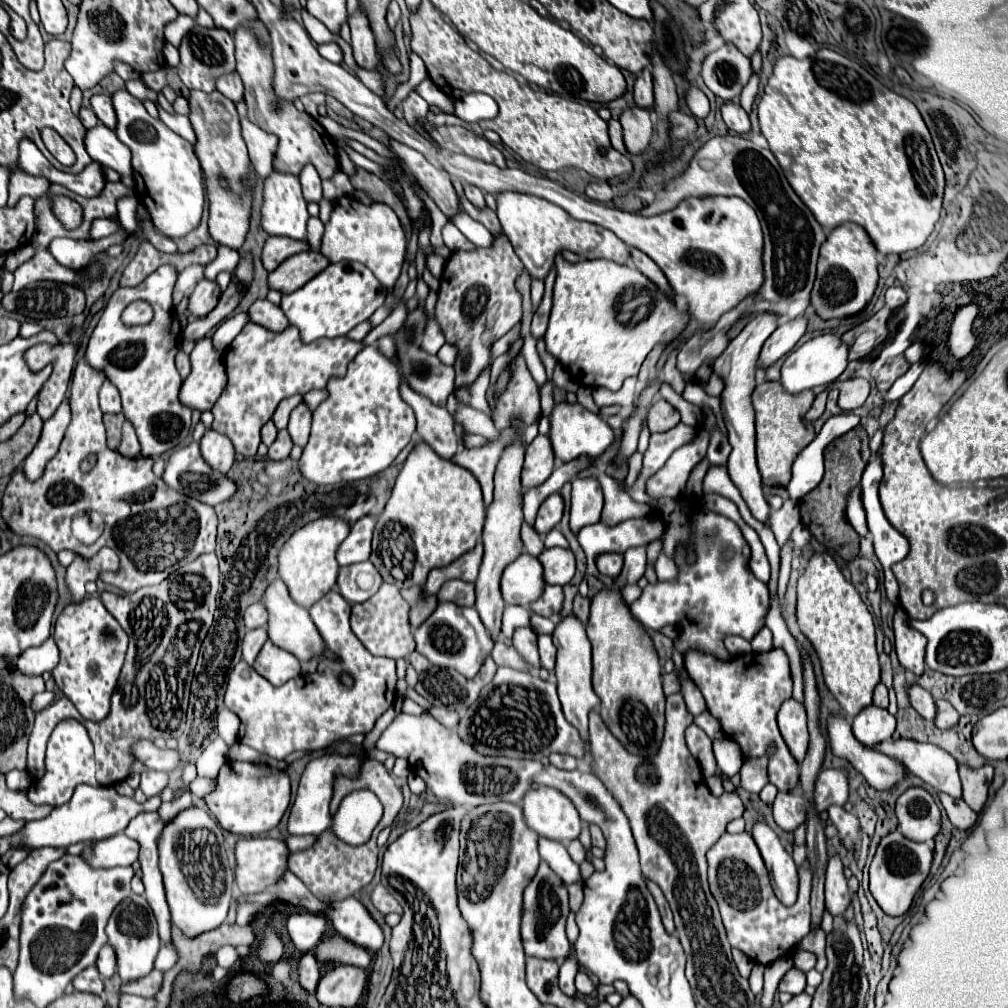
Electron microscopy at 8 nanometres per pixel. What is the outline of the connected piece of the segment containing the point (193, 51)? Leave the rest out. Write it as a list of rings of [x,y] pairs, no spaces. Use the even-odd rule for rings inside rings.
[[[194,24],[194,28],[182,38],[178,76],[190,90],[214,92],[216,80],[222,74],[232,72],[234,66],[236,66],[236,62],[234,62],[234,40],[232,40],[230,32],[220,30],[220,28],[202,28],[202,26]]]

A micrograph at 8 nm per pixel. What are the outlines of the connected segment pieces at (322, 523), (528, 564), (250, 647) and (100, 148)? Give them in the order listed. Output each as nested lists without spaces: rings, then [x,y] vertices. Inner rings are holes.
[[[328,516],[316,522],[308,522],[308,526],[296,530],[296,534],[292,534],[292,538],[288,538],[288,542],[282,546],[278,554],[278,576],[288,586],[292,598],[300,606],[310,608],[336,584],[336,574],[340,570],[336,562],[336,550],[340,542],[348,536],[348,530],[350,530],[348,522],[344,522],[338,516]]]
[[[522,554],[520,558],[516,558],[502,574],[502,598],[506,604],[520,604],[520,606],[528,606],[534,600],[540,598],[540,594],[544,592],[544,570],[540,566],[540,560],[530,556],[530,554]]]
[[[256,628],[256,630],[250,630],[246,636],[244,636],[244,642],[242,642],[242,658],[252,664],[258,656],[258,652],[262,650],[264,642],[268,640],[268,632],[266,628]]]
[[[102,122],[96,124],[92,130],[86,132],[84,138],[86,150],[92,156],[92,160],[100,162],[104,168],[112,168],[116,172],[122,174],[122,182],[126,186],[134,186],[134,178],[132,178],[132,166],[130,166],[130,150],[128,146],[124,146],[114,130],[106,128]]]

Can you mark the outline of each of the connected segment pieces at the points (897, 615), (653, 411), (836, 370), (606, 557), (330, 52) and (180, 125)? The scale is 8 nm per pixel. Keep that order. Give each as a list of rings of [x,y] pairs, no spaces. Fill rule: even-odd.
[[[896,608],[894,612],[894,636],[896,636],[896,654],[900,664],[920,676],[926,668],[924,662],[924,648],[926,648],[926,638],[920,634],[916,628],[910,626],[910,618],[902,608]]]
[[[658,398],[650,406],[650,412],[646,416],[646,424],[650,432],[668,432],[678,422],[680,422],[680,412],[672,404],[668,404],[664,398]]]
[[[822,334],[816,336],[808,342],[804,342],[798,350],[794,350],[782,364],[782,386],[790,392],[790,394],[798,394],[802,390],[812,390],[816,386],[822,384],[830,384],[834,382],[846,368],[848,360],[848,346],[834,334]]]
[[[606,552],[606,554],[600,554],[596,558],[596,568],[602,576],[608,576],[608,578],[616,578],[622,570],[622,554],[612,554],[612,552]]]
[[[336,42],[320,44],[320,46],[318,46],[318,52],[320,52],[326,60],[330,60],[330,62],[334,62],[334,64],[340,64],[340,62],[342,62],[342,48],[340,48]]]
[[[160,108],[160,120],[170,128],[170,130],[174,130],[178,136],[182,136],[184,140],[188,140],[192,146],[196,144],[196,134],[194,134],[194,130],[192,130],[192,124],[188,122],[188,116],[178,116],[178,114],[168,114],[168,112],[164,112],[162,108]]]

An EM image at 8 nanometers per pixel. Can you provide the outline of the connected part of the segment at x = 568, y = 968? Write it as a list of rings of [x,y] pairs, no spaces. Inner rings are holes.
[[[570,954],[562,966],[560,966],[560,990],[566,994],[566,996],[574,996],[576,994],[576,986],[574,986],[574,978],[578,974],[578,960],[574,954]]]

